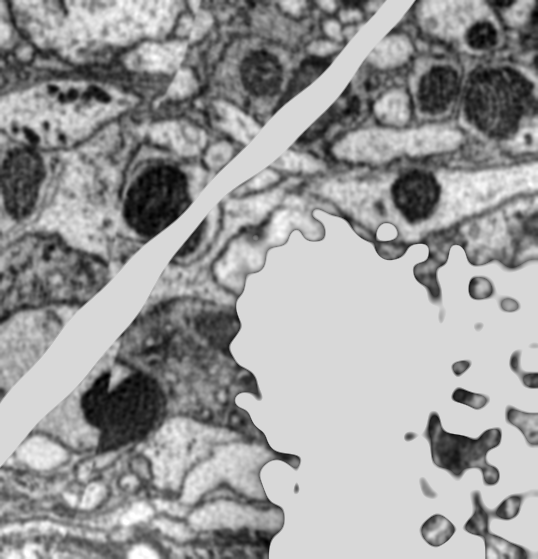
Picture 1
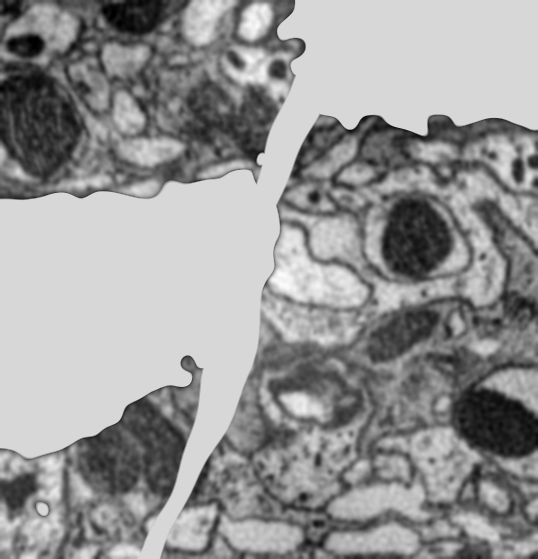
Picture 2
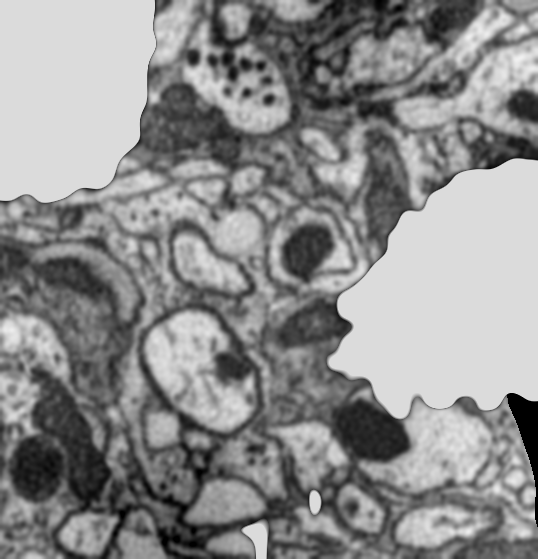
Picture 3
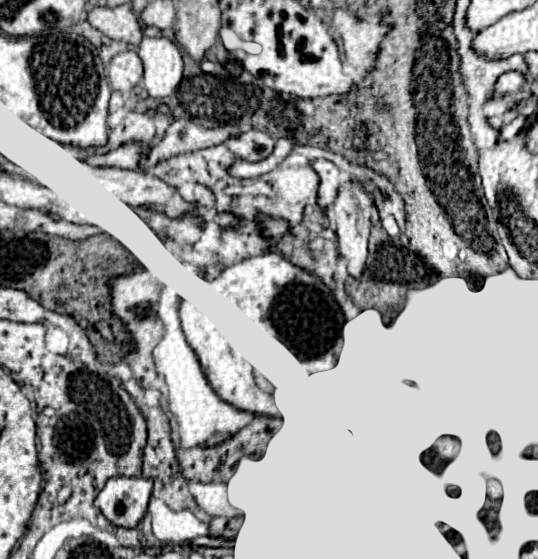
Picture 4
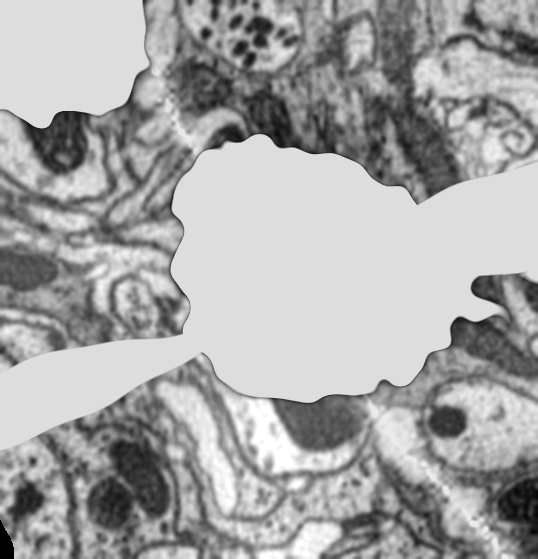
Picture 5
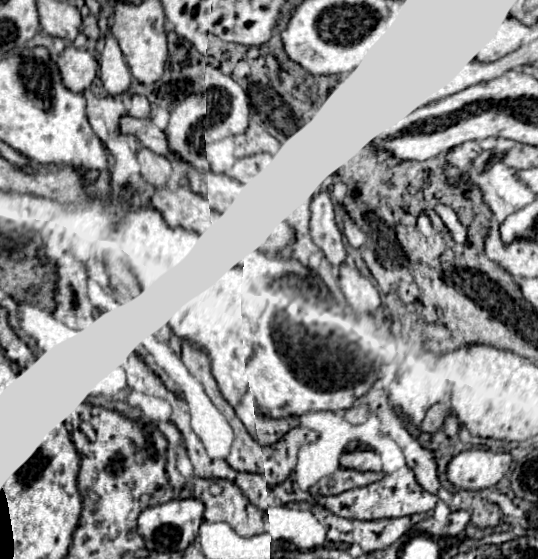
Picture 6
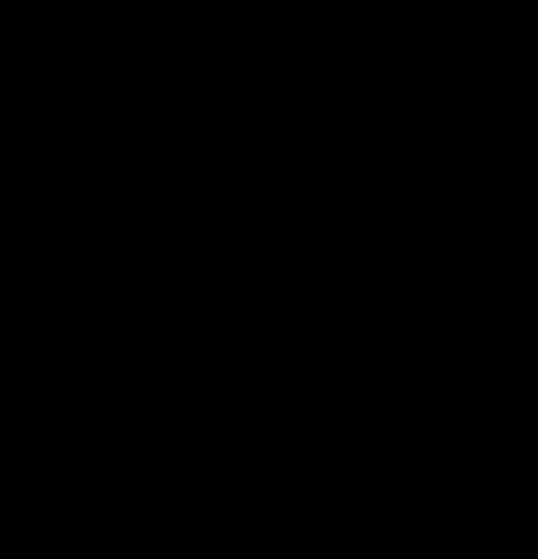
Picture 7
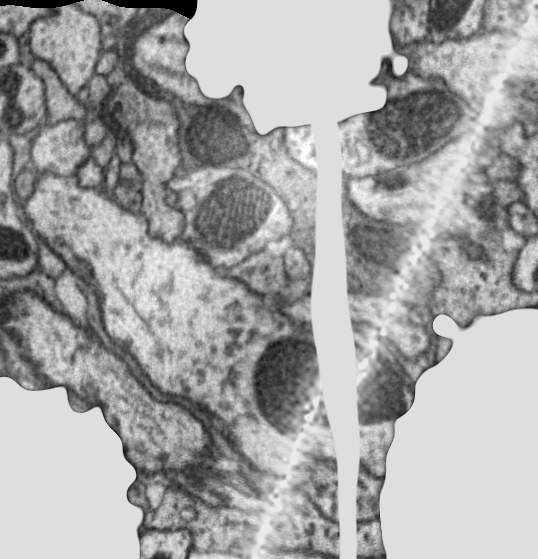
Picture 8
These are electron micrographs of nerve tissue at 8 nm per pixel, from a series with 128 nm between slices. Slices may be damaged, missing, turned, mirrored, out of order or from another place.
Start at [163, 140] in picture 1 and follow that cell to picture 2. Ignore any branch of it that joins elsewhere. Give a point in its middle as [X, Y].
[359, 174]

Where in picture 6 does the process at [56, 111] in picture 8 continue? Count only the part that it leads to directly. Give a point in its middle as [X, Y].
[60, 20]

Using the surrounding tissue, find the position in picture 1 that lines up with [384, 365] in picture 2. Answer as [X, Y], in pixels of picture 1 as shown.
[219, 350]

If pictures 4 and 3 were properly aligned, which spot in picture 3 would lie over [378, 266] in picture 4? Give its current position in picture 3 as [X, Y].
[310, 319]

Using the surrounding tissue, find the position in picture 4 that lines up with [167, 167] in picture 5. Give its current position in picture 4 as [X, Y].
[177, 144]

